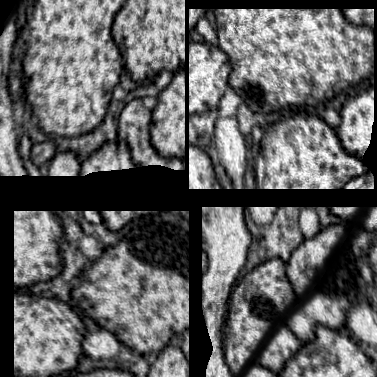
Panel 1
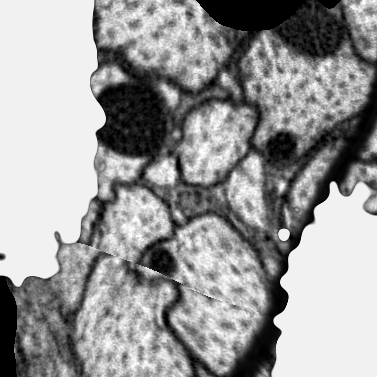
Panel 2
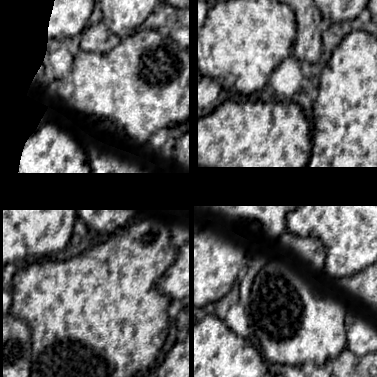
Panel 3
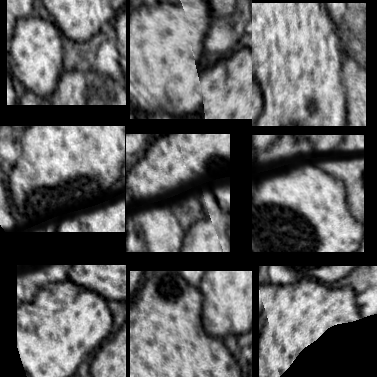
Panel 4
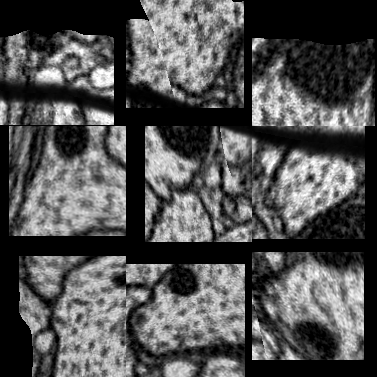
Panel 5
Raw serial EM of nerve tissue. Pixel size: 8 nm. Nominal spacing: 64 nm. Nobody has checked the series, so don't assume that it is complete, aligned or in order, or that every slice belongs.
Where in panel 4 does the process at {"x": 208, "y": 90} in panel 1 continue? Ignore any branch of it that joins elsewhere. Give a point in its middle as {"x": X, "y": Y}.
{"x": 235, "y": 293}

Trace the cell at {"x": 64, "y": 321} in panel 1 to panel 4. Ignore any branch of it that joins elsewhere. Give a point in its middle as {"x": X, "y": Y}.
{"x": 159, "y": 54}

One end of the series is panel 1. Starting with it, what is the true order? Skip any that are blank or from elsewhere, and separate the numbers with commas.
1, 2, 4, 5, 3

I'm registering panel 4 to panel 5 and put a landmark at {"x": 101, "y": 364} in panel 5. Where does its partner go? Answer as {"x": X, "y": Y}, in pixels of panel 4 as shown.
{"x": 286, "y": 9}

